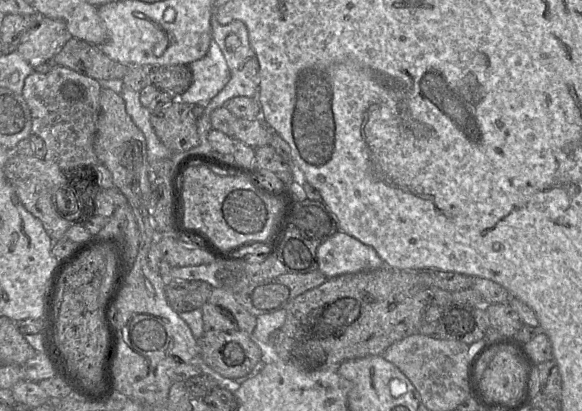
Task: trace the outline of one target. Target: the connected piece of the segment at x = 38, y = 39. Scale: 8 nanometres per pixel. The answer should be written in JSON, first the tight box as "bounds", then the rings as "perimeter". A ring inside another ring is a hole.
{"bounds":[17,17,72,67],"perimeter":[[[39,17],[35,26],[22,38],[17,52],[32,67],[54,59],[72,36],[62,20]]]}

